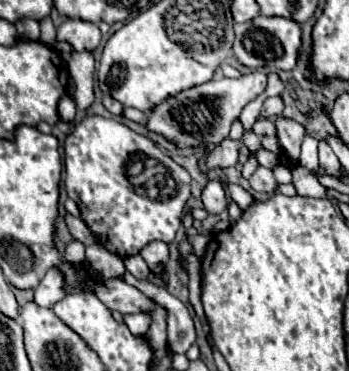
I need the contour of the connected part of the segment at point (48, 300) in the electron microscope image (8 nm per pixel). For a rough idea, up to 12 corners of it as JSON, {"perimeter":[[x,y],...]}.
{"perimeter":[[47,271],[35,289],[35,303],[53,307],[67,295],[65,273]]}

